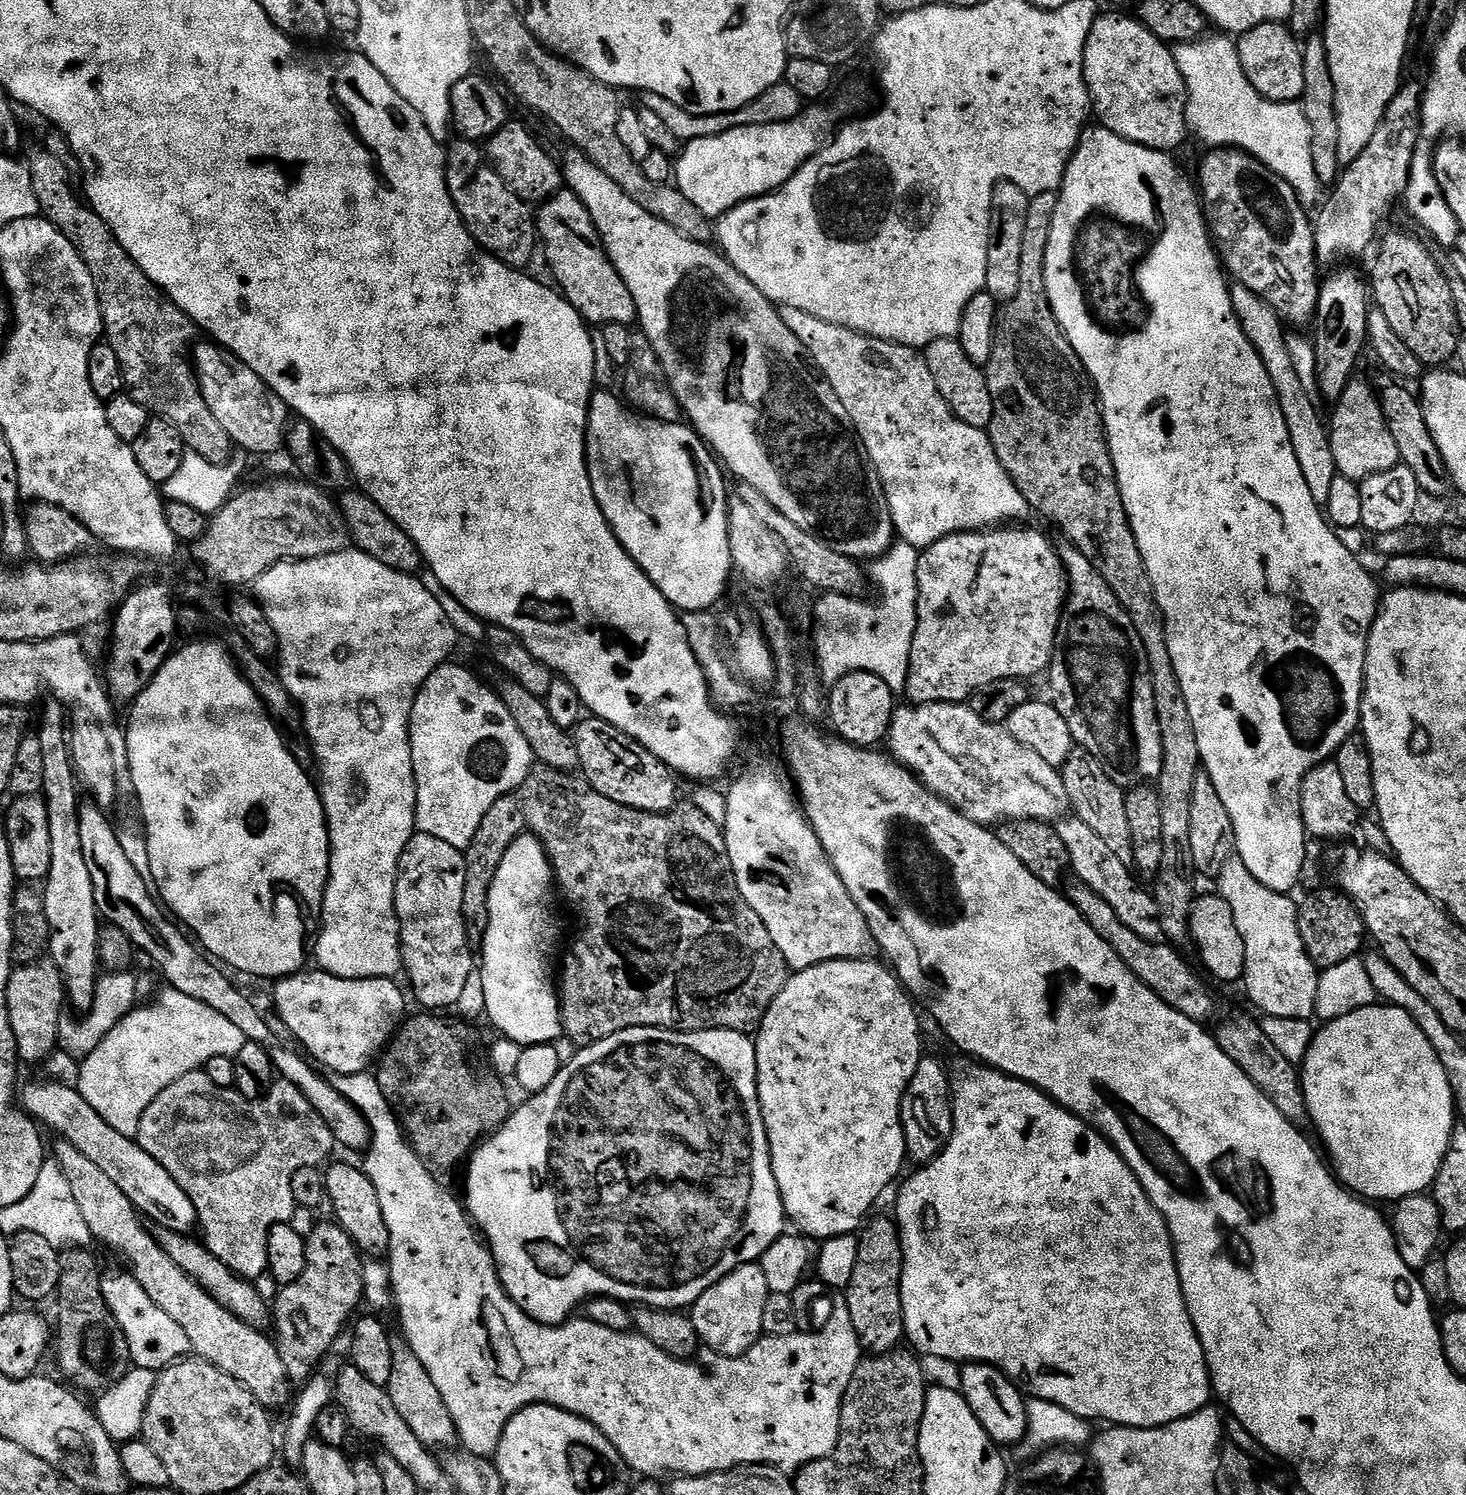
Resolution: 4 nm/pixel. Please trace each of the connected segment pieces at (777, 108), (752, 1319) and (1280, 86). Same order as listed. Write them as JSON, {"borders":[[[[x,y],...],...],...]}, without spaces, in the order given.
{"borders":[[[[783,82],[770,86],[770,90],[766,90],[766,94],[762,94],[754,102],[750,102],[733,112],[723,112],[722,114],[706,114],[705,116],[690,114],[686,110],[682,110],[682,106],[677,106],[676,103],[662,98],[662,94],[646,92],[643,93],[642,100],[644,100],[642,101],[643,107],[654,110],[654,114],[658,114],[658,118],[662,118],[664,125],[681,142],[697,140],[698,138],[710,138],[722,134],[726,130],[734,130],[738,126],[750,126],[751,124],[766,126],[774,122],[790,122],[794,118],[798,118],[806,107],[802,94],[798,94],[798,90],[794,90],[794,86]]],[[[759,1263],[744,1264],[710,1286],[710,1290],[703,1292],[690,1309],[694,1330],[700,1335],[701,1345],[707,1351],[723,1356],[746,1354],[750,1346],[757,1344],[764,1335],[762,1313],[768,1294],[766,1274],[762,1274]]],[[[1266,22],[1262,26],[1254,26],[1249,32],[1239,33],[1236,49],[1242,70],[1246,78],[1250,78],[1250,86],[1254,86],[1262,98],[1275,104],[1294,104],[1303,97],[1306,86],[1306,77],[1302,71],[1304,49],[1287,23]]]]}

